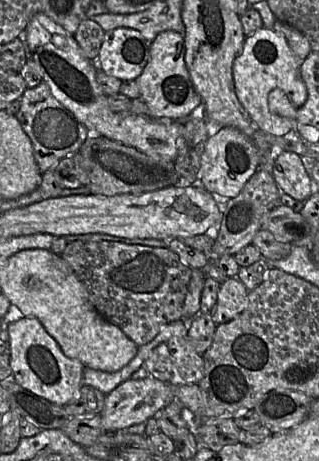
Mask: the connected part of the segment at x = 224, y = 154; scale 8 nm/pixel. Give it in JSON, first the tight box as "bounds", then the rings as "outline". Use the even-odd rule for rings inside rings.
{"bounds":[199,127,261,201],"outline":[[[222,127],[207,140],[201,156],[199,185],[224,201],[240,194],[248,180],[261,168],[261,153],[254,141],[232,127]]]}

